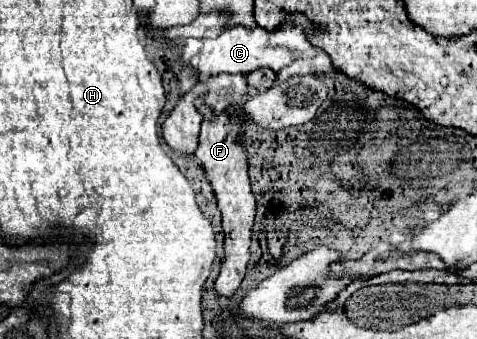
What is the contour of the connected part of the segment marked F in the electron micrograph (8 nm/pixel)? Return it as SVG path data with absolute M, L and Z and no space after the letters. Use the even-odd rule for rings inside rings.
M199 102L199 112L205 116L205 120L201 124L201 140L195 150L195 156L201 168L205 170L207 180L211 182L217 206L223 216L223 234L225 234L225 262L221 266L219 278L213 284L213 290L219 296L229 298L237 292L237 288L245 278L245 270L249 262L249 246L251 246L251 228L257 212L255 198L249 184L249 174L247 174L247 168L249 168L247 150L241 144L241 122L245 118L243 116L233 118L227 114L213 116L211 108L205 106L203 102Z

